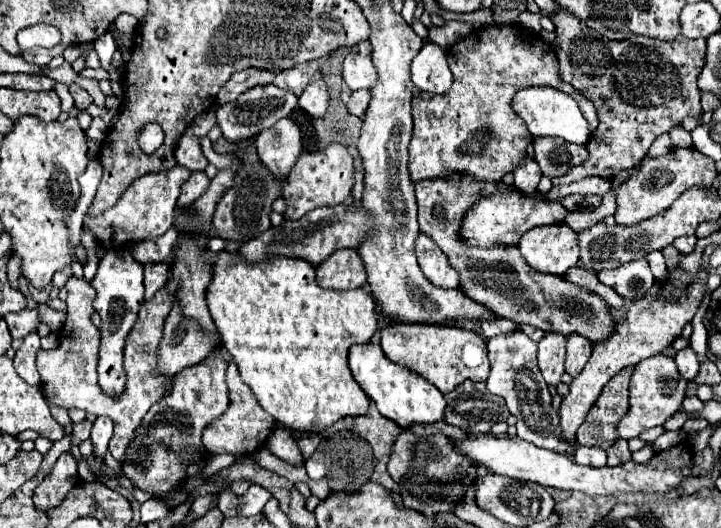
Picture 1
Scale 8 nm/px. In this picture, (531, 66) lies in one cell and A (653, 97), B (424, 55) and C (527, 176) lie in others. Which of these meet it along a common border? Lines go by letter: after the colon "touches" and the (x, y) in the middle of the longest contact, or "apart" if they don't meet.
A: touches (574, 88)
B: touches (450, 70)
C: touches (519, 163)

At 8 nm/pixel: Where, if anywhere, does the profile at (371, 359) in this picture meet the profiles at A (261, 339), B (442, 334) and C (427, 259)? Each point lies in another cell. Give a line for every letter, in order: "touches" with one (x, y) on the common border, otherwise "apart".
A: touches (351, 373)
B: touches (409, 369)
C: apart

